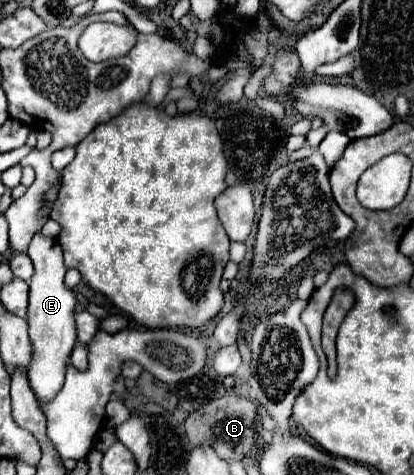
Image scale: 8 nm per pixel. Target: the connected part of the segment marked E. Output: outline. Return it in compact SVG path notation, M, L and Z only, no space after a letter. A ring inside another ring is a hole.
M38 230L30 242L28 256L32 258L34 264L34 276L30 282L28 324L30 324L30 338L36 350L36 358L32 358L32 370L28 370L28 382L38 400L48 402L58 394L60 386L64 384L66 362L76 344L76 322L74 322L76 296L64 284L68 268L64 266L62 248L56 238L48 238Z

